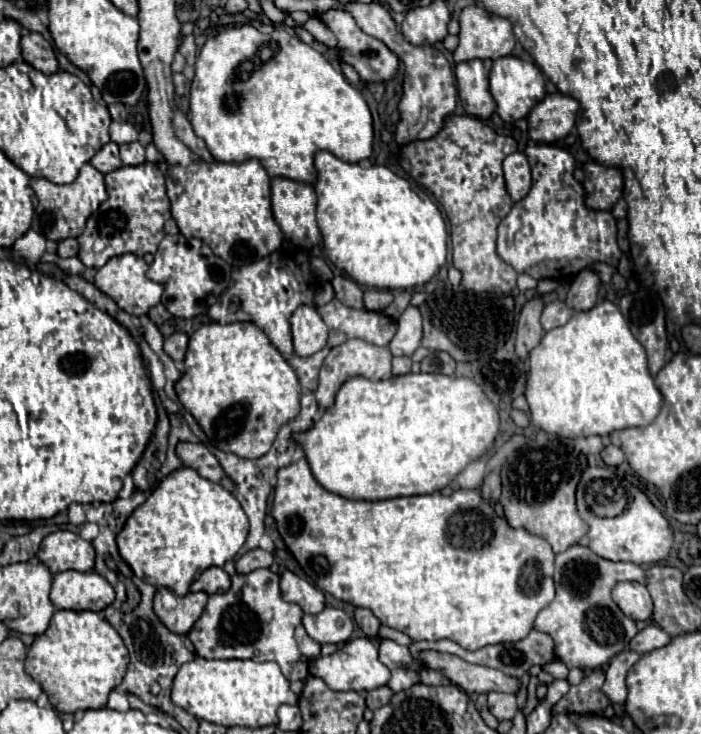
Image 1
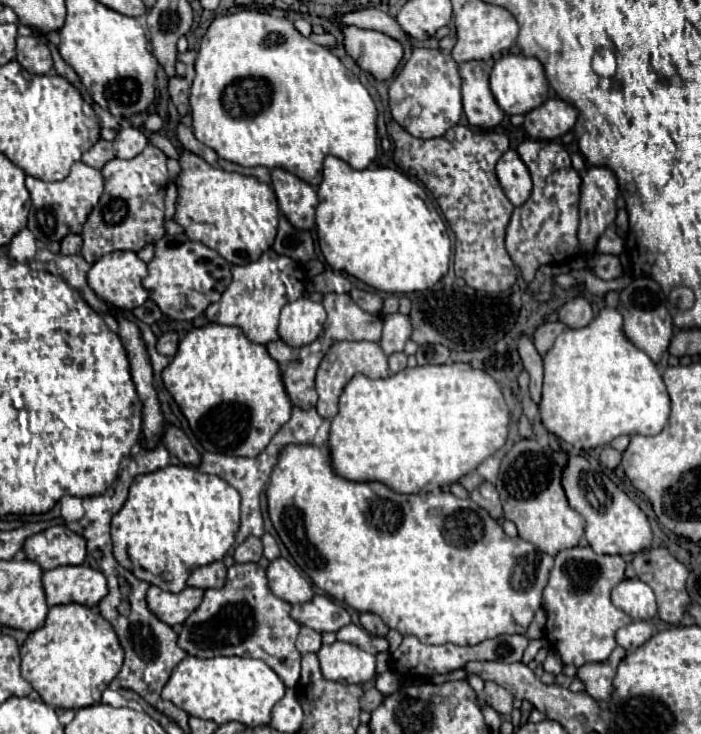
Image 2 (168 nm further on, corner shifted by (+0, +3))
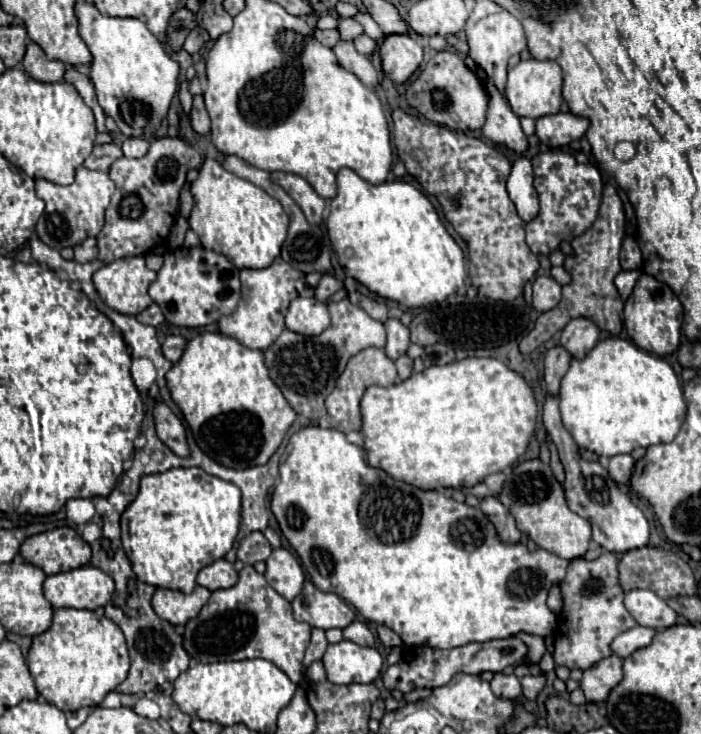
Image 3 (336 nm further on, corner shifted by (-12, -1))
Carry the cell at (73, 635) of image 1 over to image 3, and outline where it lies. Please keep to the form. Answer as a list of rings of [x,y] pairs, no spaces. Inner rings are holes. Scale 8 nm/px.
[[[56,609],[52,627],[34,637],[26,661],[38,693],[60,711],[100,705],[104,697],[126,679],[130,669],[120,627],[112,619],[86,609]]]

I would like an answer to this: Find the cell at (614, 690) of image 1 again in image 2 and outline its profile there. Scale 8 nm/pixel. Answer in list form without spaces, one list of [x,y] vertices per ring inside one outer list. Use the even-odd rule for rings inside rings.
[[[616,647],[610,657],[602,663],[588,663],[578,667],[576,677],[580,677],[580,681],[584,683],[584,691],[594,697],[596,701],[606,701],[612,695],[612,679],[616,675],[616,667],[622,661],[622,657],[626,655],[624,649]]]

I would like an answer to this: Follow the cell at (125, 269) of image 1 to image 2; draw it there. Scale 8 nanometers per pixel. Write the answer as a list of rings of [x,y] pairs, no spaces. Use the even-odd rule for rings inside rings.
[[[116,251],[104,255],[100,261],[96,261],[88,271],[88,285],[90,289],[102,299],[104,303],[110,303],[122,311],[132,311],[140,307],[148,299],[148,291],[142,287],[142,279],[148,275],[146,263],[132,251]]]

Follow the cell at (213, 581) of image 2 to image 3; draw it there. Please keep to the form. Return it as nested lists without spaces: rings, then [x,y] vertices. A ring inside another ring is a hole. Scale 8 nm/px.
[[[218,559],[212,565],[204,567],[198,573],[196,583],[206,587],[208,591],[216,591],[216,589],[228,589],[238,581],[238,573],[234,569],[232,563],[228,563],[226,559]]]

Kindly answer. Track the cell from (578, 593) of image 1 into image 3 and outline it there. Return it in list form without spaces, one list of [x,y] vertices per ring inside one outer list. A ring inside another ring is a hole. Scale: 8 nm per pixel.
[[[602,553],[598,559],[574,559],[568,565],[566,577],[560,583],[564,609],[560,613],[562,623],[558,625],[556,633],[556,651],[554,661],[556,665],[566,665],[568,669],[588,669],[596,661],[602,661],[604,657],[612,655],[610,643],[612,639],[626,631],[636,627],[634,617],[626,611],[622,597],[624,589],[620,589],[620,575],[618,575],[618,557],[614,553]]]

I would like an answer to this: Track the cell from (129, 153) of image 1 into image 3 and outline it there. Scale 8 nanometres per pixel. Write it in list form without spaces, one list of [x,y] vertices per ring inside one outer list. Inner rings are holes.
[[[128,137],[124,143],[122,143],[122,151],[126,157],[144,157],[150,149],[150,143],[146,139],[140,139],[140,137]]]

